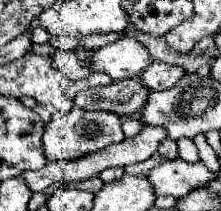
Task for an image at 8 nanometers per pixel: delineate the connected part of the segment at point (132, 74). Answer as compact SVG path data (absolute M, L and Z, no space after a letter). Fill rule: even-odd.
M119 38L103 48L77 46L73 52L81 66L89 68L91 72L103 72L113 80L137 78L139 72L151 64L149 52L135 38Z

